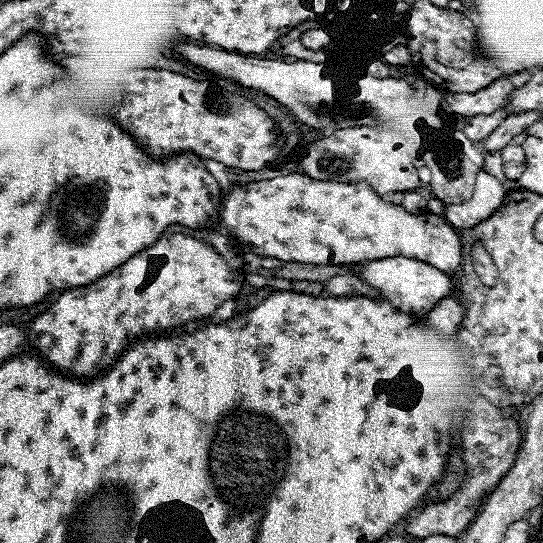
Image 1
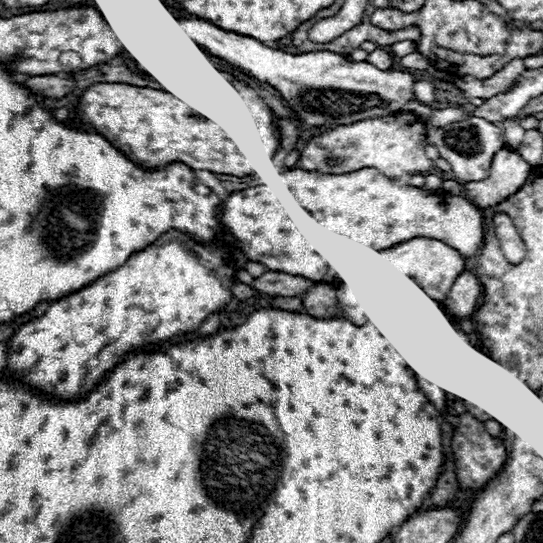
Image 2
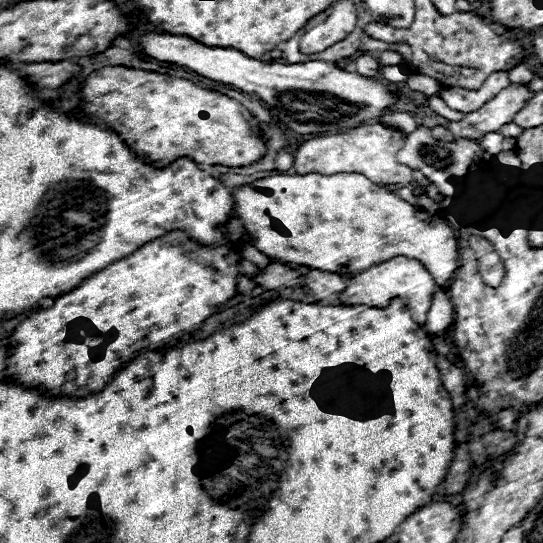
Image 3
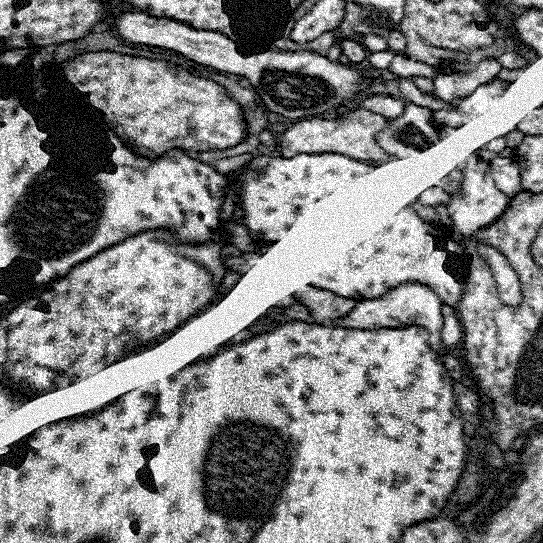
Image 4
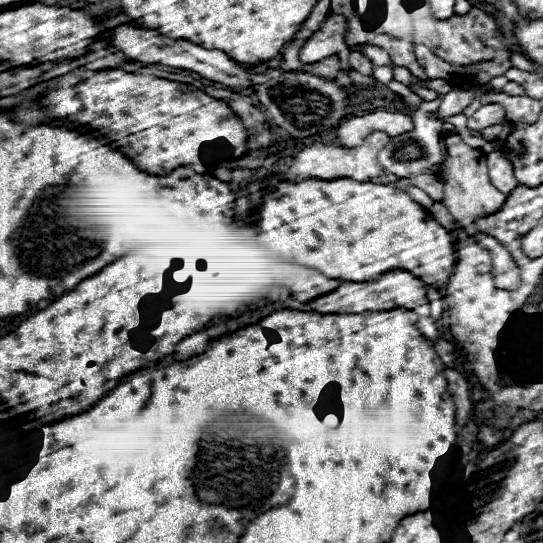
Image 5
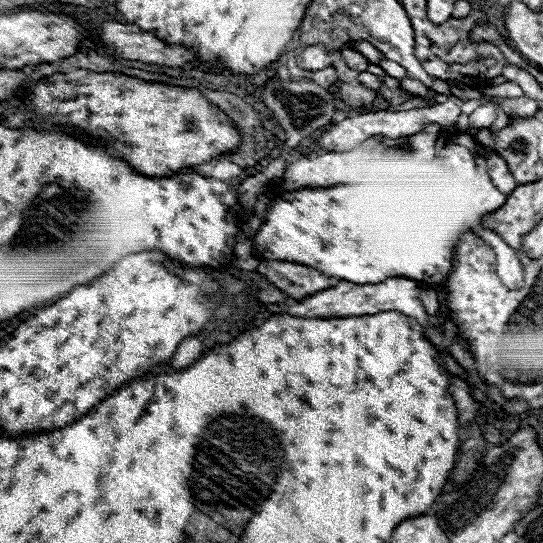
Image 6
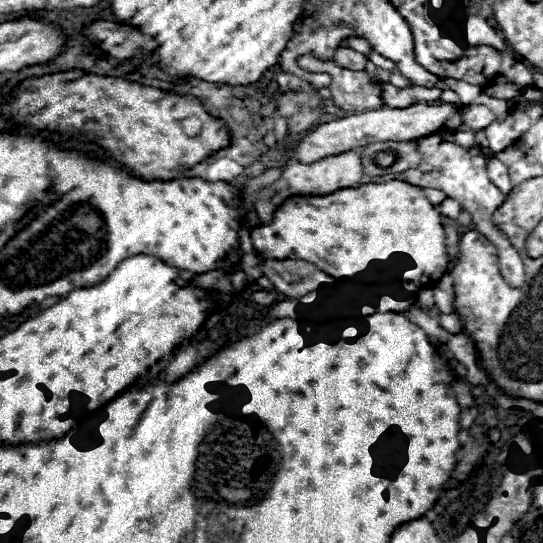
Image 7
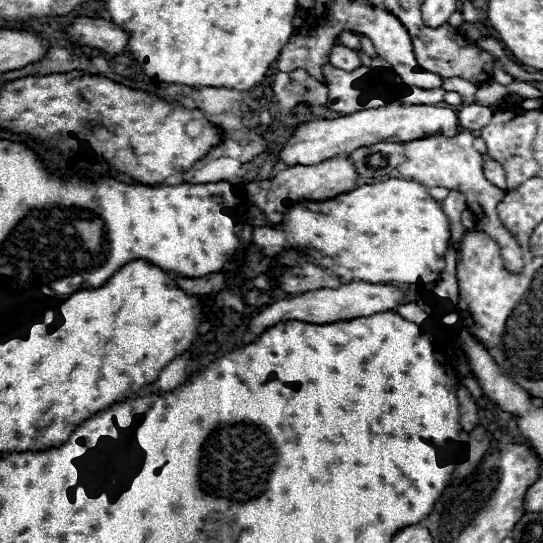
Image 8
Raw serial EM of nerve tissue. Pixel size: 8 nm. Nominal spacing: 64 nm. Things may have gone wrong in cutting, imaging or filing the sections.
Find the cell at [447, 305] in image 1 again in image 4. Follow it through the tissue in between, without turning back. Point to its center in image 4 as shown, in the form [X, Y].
[452, 335]

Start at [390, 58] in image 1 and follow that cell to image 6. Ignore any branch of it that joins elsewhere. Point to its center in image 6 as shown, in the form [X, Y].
[362, 47]

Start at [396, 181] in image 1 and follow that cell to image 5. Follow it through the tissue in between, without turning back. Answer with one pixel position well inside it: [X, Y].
[324, 161]

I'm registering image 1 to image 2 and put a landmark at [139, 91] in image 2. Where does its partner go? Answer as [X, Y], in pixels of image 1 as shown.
[155, 75]

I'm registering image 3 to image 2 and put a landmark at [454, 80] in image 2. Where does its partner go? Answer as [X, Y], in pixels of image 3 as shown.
[440, 93]

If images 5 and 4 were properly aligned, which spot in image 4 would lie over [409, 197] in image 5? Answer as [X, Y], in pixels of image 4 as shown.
[418, 212]

